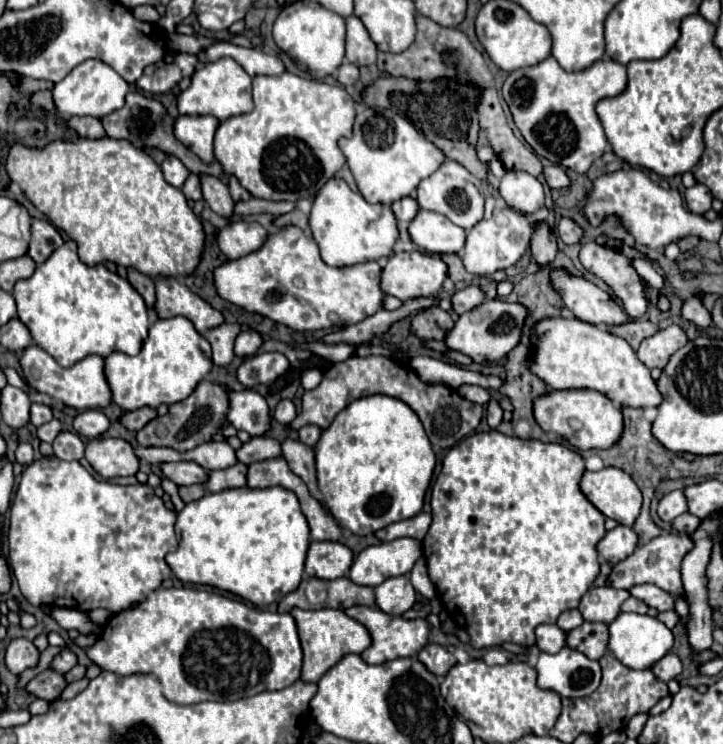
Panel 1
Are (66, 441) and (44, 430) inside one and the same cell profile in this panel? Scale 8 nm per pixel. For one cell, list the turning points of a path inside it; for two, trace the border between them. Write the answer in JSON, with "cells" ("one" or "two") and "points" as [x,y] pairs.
{"cells":"two","points":[[52,444],[53,441],[57,438],[57,435],[59,435],[59,433],[62,430]]}

